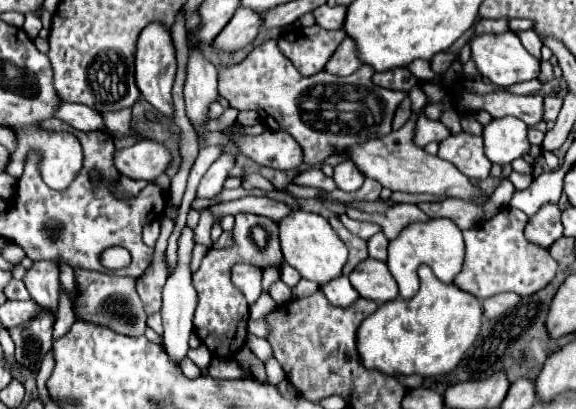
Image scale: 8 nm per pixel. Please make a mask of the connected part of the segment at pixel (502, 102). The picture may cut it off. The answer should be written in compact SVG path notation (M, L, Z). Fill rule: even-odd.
M496 90L490 94L476 94L482 104L478 104L478 110L486 110L492 118L504 118L514 116L522 120L528 128L542 122L542 96L530 94L530 96L518 96L510 94L506 90Z

